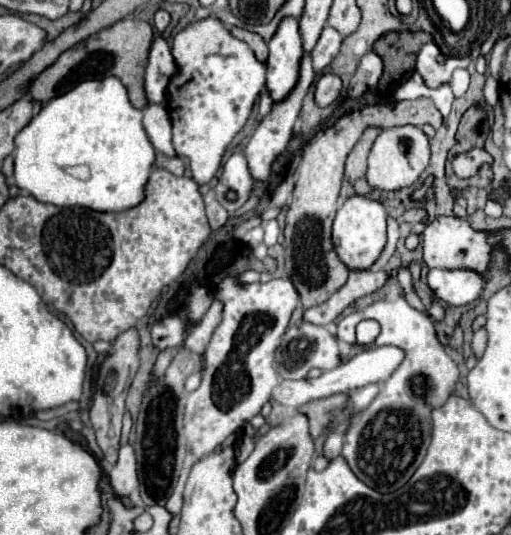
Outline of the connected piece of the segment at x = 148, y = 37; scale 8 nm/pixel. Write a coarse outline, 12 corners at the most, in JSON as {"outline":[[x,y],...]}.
{"outline":[[122,19],[64,51],[34,83],[38,103],[118,77],[146,107],[152,27]]}

